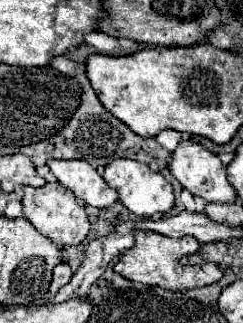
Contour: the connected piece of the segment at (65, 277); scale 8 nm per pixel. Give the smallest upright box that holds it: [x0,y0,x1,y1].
[50,263,72,295]

